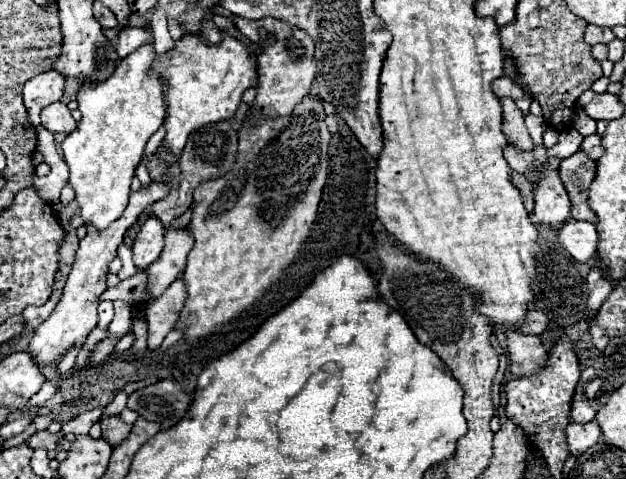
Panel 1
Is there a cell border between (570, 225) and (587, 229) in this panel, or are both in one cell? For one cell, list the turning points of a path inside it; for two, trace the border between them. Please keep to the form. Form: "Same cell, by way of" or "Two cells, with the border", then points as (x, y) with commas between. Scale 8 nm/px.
Same cell, by way of (578, 225)

